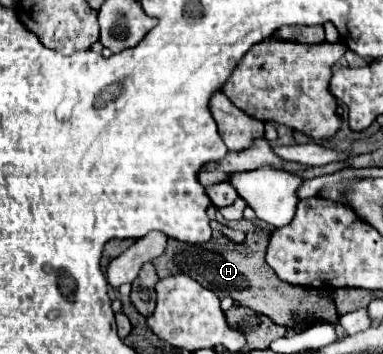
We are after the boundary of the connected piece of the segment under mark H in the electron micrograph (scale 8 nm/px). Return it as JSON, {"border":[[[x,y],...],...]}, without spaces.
{"border":[[[258,230],[248,232],[246,240],[242,244],[234,244],[232,240],[226,240],[222,236],[222,244],[184,244],[176,242],[174,238],[168,240],[168,246],[160,258],[154,260],[156,272],[160,278],[172,276],[172,274],[188,274],[196,282],[200,282],[204,288],[210,288],[216,292],[220,298],[230,296],[238,306],[252,308],[260,314],[266,314],[274,322],[286,326],[286,328],[300,328],[320,324],[320,322],[330,322],[338,330],[338,338],[346,336],[342,326],[338,324],[338,314],[334,308],[332,298],[322,296],[320,290],[316,288],[302,288],[302,286],[292,286],[284,284],[276,272],[266,264],[266,246],[270,240],[268,230]]]}

